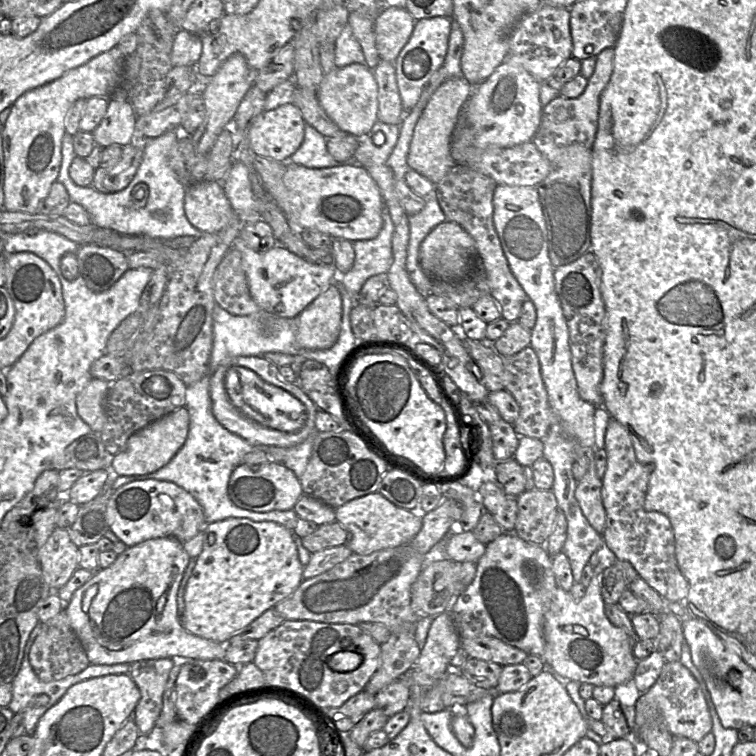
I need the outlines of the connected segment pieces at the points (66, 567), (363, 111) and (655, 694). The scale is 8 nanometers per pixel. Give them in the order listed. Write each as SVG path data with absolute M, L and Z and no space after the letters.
M59 527L54 529L38 553L38 562L51 591L59 590L68 582L79 567L79 547L72 542L67 529Z
M354 63L324 74L317 95L327 116L356 138L368 134L378 120L378 86L373 71L365 64Z
M680 661L666 662L655 684L636 702L636 728L656 721L664 721L673 737L685 737L696 743L712 730L712 718L699 683Z

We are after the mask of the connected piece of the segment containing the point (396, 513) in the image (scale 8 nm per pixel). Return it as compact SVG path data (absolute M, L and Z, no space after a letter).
M379 492L367 494L362 497L352 499L344 505L335 509L336 521L347 531L346 546L353 553L359 555L370 555L373 552L395 548L408 544L417 535L422 527L422 516L427 512L419 512L419 501L416 508L407 510L396 506Z

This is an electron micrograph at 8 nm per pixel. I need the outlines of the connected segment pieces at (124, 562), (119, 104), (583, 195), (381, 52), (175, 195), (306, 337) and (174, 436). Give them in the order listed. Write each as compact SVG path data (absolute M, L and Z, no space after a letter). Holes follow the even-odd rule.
M163 537L127 547L123 553L117 555L112 565L105 569L97 569L91 579L77 589L71 600L64 604L70 625L80 639L90 664L132 664L137 661L161 658L172 658L174 661L224 660L226 644L189 633L179 620L177 592L190 561L190 556L184 550L182 543L173 537Z
M110 98L104 118L92 132L95 144L106 148L136 142L136 119L134 108L127 99Z
M614 48L600 52L584 92L577 98L559 94L544 106L540 126L532 139L551 167L546 178L537 185L537 192L546 223L548 256L554 269L590 251L592 146L598 128L601 95L609 83L613 66Z
M391 7L374 20L376 49L381 60L394 63L408 42L415 20L404 8Z
M65 133L62 140L62 162L57 181L64 185L70 200L81 205L89 213L92 224L115 230L123 235L146 235L154 239L171 240L177 237L200 238L203 234L187 219L184 208L186 187L180 183L169 164L169 151L156 151L149 145L142 145L143 159L129 185L121 192L103 194L93 186L81 187L70 177L69 169L76 157L72 136ZM138 184L148 186L149 195L143 208L136 207L133 192Z
M331 284L328 288L323 291L313 302L309 305L305 310L303 310L296 318L289 318L289 319L297 319L297 332L296 332L296 341L299 347L306 349L306 350L326 350L331 348L337 341L340 329L341 329L341 322L342 322L342 298L340 291L338 290L338 284Z
M186 407L169 413L134 433L122 451L113 456L111 467L119 476L140 476L156 472L167 465L188 437L190 414Z

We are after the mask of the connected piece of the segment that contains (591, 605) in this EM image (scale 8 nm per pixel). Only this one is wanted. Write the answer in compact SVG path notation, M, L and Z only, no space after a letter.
M604 548L602 561L594 567L594 573L590 584L586 587L585 595L580 600L575 600L570 592L557 587L553 595L550 607L544 614L544 639L546 669L550 669L563 681L577 681L589 683L593 686L617 687L634 679L638 660L634 656L633 648L637 638L632 640L623 629L613 625L605 614L604 599L601 593L602 574L605 568L618 560L610 555Z

